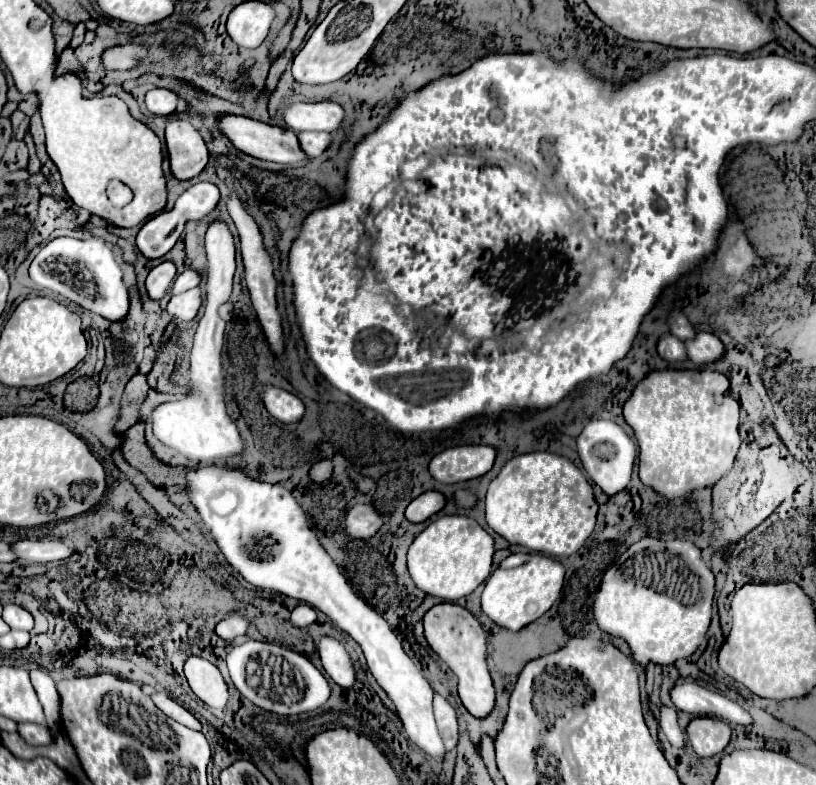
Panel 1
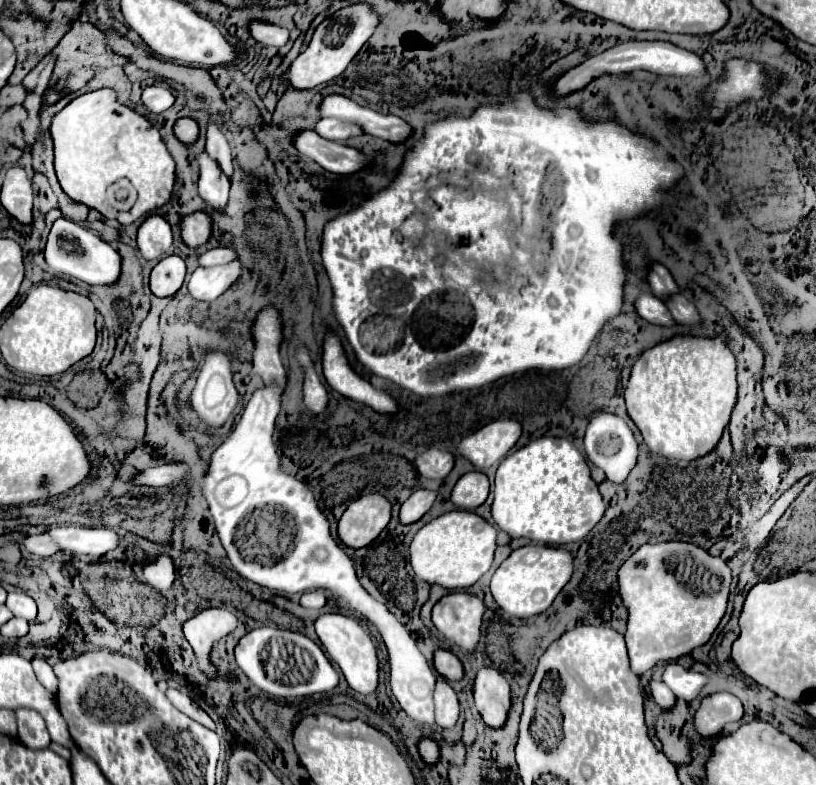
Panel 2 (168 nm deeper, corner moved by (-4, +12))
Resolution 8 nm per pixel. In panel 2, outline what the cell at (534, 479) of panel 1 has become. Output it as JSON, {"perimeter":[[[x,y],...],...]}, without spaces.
{"perimeter":[[[539,437],[519,451],[507,455],[497,469],[495,475],[495,499],[491,507],[491,515],[495,523],[507,531],[511,537],[527,537],[535,543],[545,545],[567,545],[573,541],[581,541],[603,517],[605,505],[597,483],[591,479],[589,465],[579,449],[561,437]]]}

